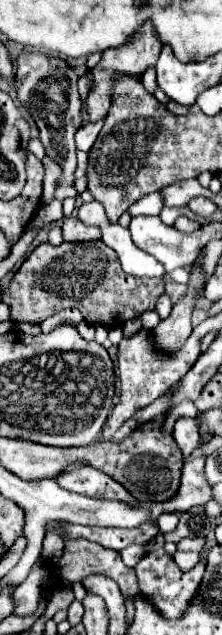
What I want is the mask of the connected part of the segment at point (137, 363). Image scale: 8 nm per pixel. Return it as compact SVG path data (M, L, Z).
M139 331L135 333L131 339L123 339L119 343L119 379L121 379L121 395L119 395L119 403L113 407L107 425L103 427L101 439L109 441L113 437L113 433L125 423L129 421L135 411L147 407L149 403L153 403L157 397L161 397L171 385L175 385L191 367L193 361L197 361L199 357L199 335L193 333L185 347L179 349L173 355L163 355L159 351L155 351L151 335L147 331Z

